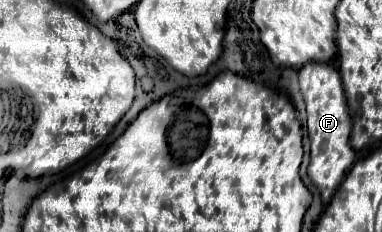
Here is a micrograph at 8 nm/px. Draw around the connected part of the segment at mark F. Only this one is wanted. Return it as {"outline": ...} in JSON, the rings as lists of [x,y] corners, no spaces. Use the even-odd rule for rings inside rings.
{"outline":[[[310,61],[300,69],[300,91],[308,111],[308,137],[312,143],[312,157],[308,165],[308,175],[312,183],[318,187],[324,203],[330,201],[336,187],[342,183],[344,175],[352,167],[356,153],[350,147],[350,113],[340,81],[340,73],[330,63]]]}

